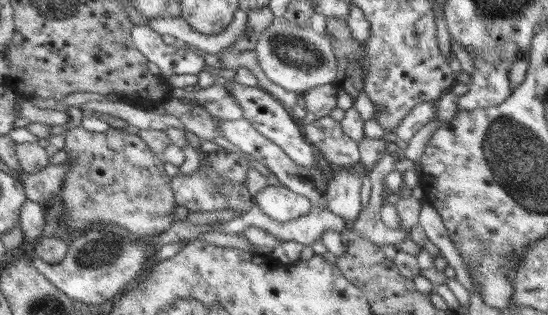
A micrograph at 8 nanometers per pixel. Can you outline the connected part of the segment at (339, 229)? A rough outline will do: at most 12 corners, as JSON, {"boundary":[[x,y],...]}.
{"boundary":[[253,203],[247,213],[212,223],[210,231],[241,235],[254,226],[282,241],[312,245],[322,233],[345,233],[332,211],[276,221]]}

